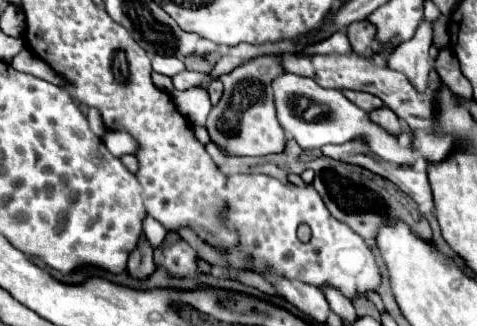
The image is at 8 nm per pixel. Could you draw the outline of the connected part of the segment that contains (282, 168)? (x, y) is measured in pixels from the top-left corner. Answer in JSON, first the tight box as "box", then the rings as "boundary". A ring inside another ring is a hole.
{"box":[207,140,431,246],"boundary":[[[287,140],[285,150],[279,154],[267,154],[267,156],[255,156],[255,158],[223,156],[213,144],[207,144],[207,146],[209,146],[213,160],[217,160],[217,166],[229,176],[233,172],[251,172],[251,174],[273,176],[273,178],[285,182],[285,178],[289,174],[301,174],[303,170],[311,168],[315,172],[317,180],[321,180],[321,186],[315,186],[315,188],[317,188],[319,196],[323,198],[325,206],[329,208],[329,212],[339,222],[345,222],[351,230],[361,234],[361,238],[365,238],[365,242],[371,246],[375,246],[373,236],[375,236],[375,230],[381,224],[381,220],[393,220],[393,218],[405,220],[419,236],[425,236],[425,240],[431,240],[429,222],[417,210],[417,202],[411,196],[407,196],[405,192],[401,192],[391,180],[387,180],[379,174],[373,174],[367,168],[327,158],[321,154],[321,150],[303,150],[295,140]]]}

